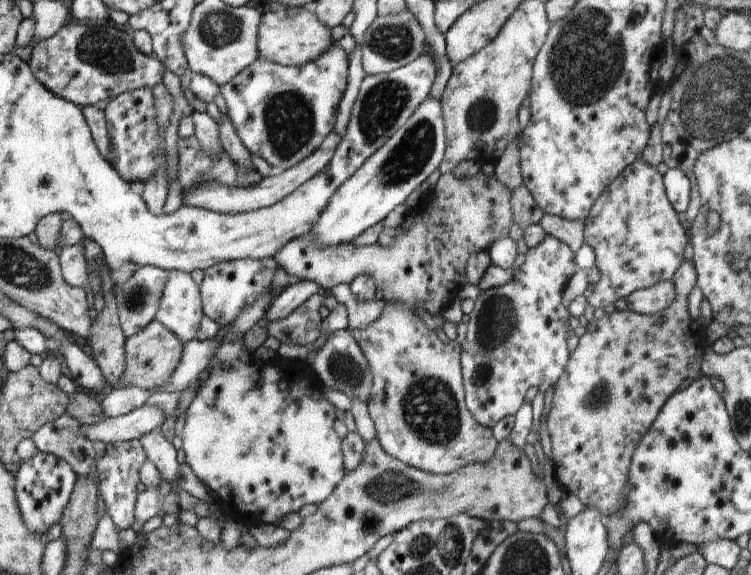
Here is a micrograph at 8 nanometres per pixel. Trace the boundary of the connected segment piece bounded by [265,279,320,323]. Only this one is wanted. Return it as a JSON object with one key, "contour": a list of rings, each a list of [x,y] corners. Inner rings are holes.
{"contour":[[[300,279],[298,282],[288,285],[272,302],[272,305],[267,308],[265,318],[270,323],[286,318],[304,301],[317,293],[319,287],[319,284],[306,279]]]}

